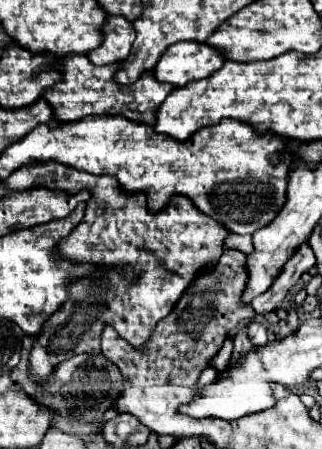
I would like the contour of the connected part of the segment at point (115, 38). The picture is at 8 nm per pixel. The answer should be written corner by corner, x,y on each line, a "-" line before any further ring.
109,16
109,22
105,22
105,38
103,38
101,46
91,50
87,54
87,58
97,66
123,62
131,54
133,38
135,38
133,24
127,18

